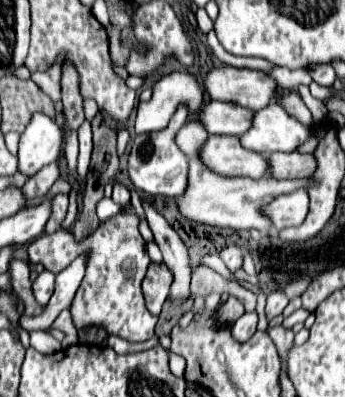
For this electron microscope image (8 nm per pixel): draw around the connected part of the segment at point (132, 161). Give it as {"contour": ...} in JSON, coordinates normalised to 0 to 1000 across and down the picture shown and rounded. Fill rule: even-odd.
{"contour":[[[525,264],[501,285],[501,300],[490,305],[478,325],[443,330],[443,335],[409,335],[380,355],[380,380],[368,401],[368,441],[397,481],[426,486],[426,491],[478,491],[478,496],[513,496],[525,491],[525,481],[536,481],[548,406],[519,380],[519,370],[501,365],[501,350],[507,350],[507,335],[525,325],[525,315],[542,305],[542,290],[548,290],[542,270]]]}

